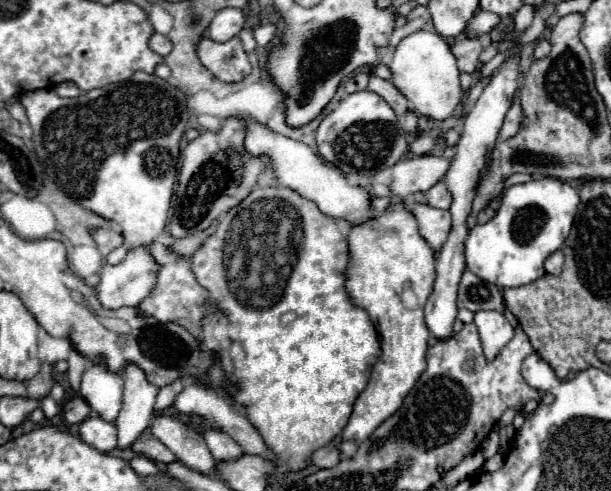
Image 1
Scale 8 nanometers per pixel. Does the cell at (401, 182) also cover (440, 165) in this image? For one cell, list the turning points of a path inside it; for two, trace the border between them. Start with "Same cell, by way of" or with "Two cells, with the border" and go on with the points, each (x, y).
Same cell, by way of (420, 173)

